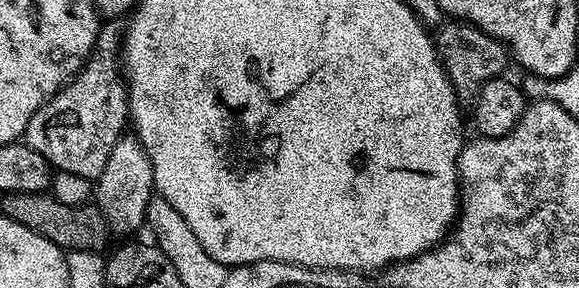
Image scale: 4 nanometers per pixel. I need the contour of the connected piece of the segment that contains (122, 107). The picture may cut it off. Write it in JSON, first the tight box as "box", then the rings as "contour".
{"box":[22,30,130,182],"contour":[[[102,30],[95,40],[95,46],[86,63],[76,77],[73,77],[67,86],[47,100],[30,118],[26,126],[22,140],[28,147],[34,149],[46,162],[51,164],[56,172],[69,172],[78,174],[82,178],[96,182],[102,170],[106,170],[106,162],[110,162],[110,150],[120,141],[120,137],[125,135],[127,125],[130,120],[128,110],[128,90],[127,83],[122,75],[121,56],[123,49],[124,32],[108,32]]]}

